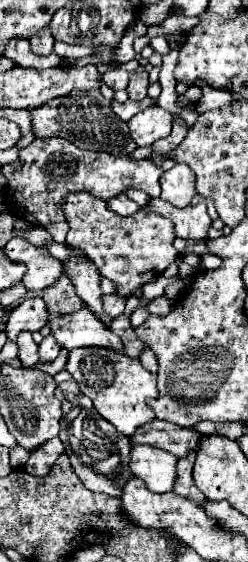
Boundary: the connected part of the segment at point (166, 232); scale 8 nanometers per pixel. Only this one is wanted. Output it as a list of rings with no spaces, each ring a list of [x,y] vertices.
[[[78,191],[64,197],[64,217],[70,225],[66,243],[88,255],[98,271],[116,285],[116,295],[130,297],[144,283],[162,275],[162,271],[176,259],[174,225],[156,213],[142,209],[132,216],[116,215],[106,207],[106,201]]]

